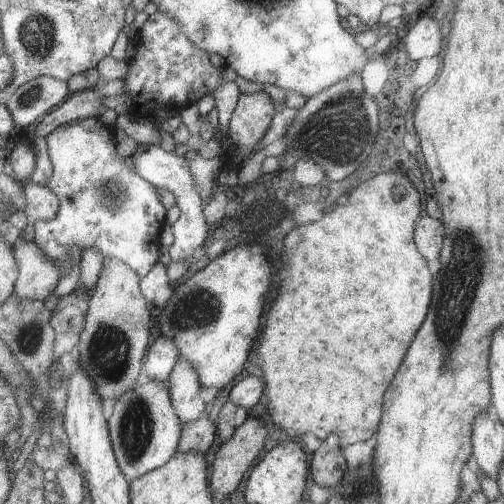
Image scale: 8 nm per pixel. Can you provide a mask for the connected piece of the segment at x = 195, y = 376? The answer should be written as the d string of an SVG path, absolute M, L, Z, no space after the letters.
M179 362L171 374L171 380L167 382L167 388L171 392L177 416L183 420L183 426L201 422L207 406L201 400L201 388L205 386L199 372L191 364Z

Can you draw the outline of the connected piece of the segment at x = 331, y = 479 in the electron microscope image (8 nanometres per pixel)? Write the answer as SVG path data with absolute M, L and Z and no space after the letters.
M331 434L331 438L321 442L321 448L313 452L311 476L315 484L323 488L335 488L341 484L347 472L347 460L341 450L341 438L337 434Z

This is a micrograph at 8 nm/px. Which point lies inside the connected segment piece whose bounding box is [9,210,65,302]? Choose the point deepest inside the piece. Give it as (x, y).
(39, 276)

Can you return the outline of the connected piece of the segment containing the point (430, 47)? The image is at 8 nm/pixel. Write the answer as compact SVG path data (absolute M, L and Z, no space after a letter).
M441 16L421 18L411 28L411 32L405 38L405 48L409 50L411 56L427 54L427 56L433 58L443 50L443 36L441 36L439 20L441 20Z

